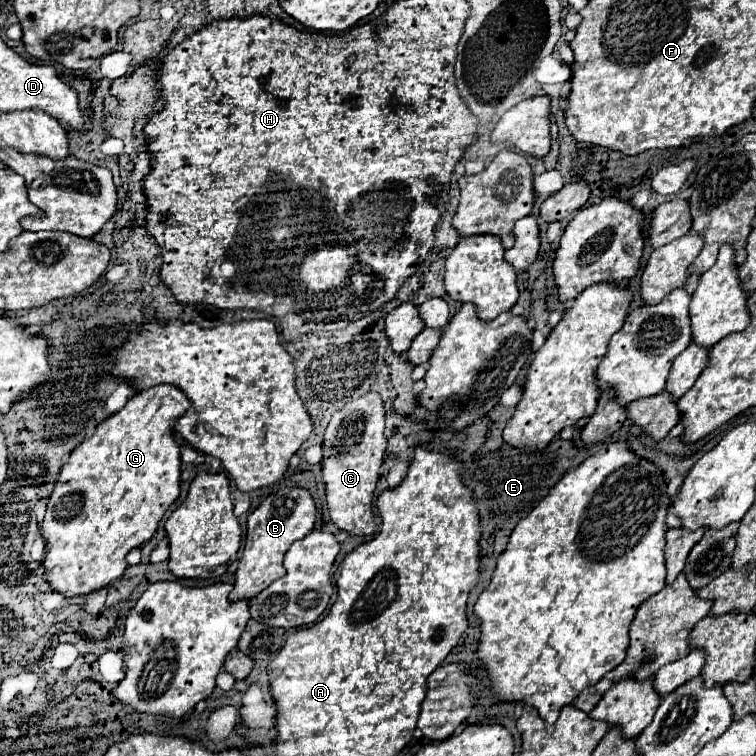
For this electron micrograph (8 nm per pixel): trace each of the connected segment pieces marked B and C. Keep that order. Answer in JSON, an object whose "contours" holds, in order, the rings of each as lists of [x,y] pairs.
{"contours":[[[[280,488],[278,492],[270,494],[250,516],[248,516],[248,530],[244,552],[238,562],[238,570],[234,574],[234,588],[230,592],[232,602],[238,600],[252,600],[264,588],[268,588],[274,580],[286,574],[284,570],[284,554],[288,552],[294,540],[304,538],[314,528],[316,520],[316,506],[308,490],[304,488]]],[[[368,392],[338,410],[324,432],[322,478],[326,484],[326,504],[330,520],[352,536],[370,536],[376,532],[372,500],[380,478],[386,452],[384,406],[376,392]]]]}

